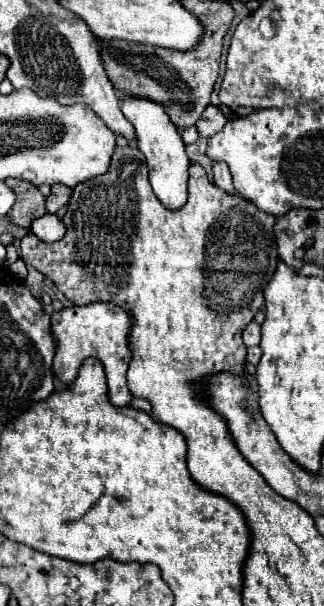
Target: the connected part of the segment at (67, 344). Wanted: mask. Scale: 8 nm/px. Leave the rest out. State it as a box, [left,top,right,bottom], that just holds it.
[52,304,132,408]

